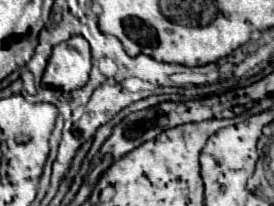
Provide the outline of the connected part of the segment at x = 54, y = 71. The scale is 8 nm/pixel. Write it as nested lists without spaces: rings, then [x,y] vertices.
[[[71,37],[53,47],[51,59],[43,73],[43,83],[61,91],[81,89],[91,71],[91,49],[83,37]]]

